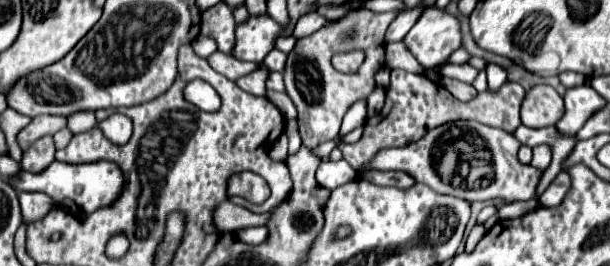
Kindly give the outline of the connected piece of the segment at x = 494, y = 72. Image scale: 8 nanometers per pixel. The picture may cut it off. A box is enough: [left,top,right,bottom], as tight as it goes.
[486,63,506,91]

